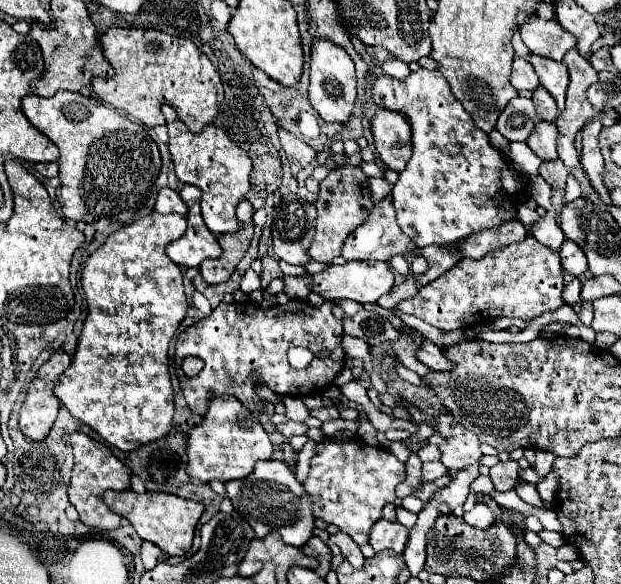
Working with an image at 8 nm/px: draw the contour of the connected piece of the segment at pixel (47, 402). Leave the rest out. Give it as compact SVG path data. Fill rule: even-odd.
M58 351L38 369L36 379L28 387L28 395L20 411L20 429L26 437L34 441L42 441L48 437L48 431L54 425L60 407L54 389L68 365L68 353Z

